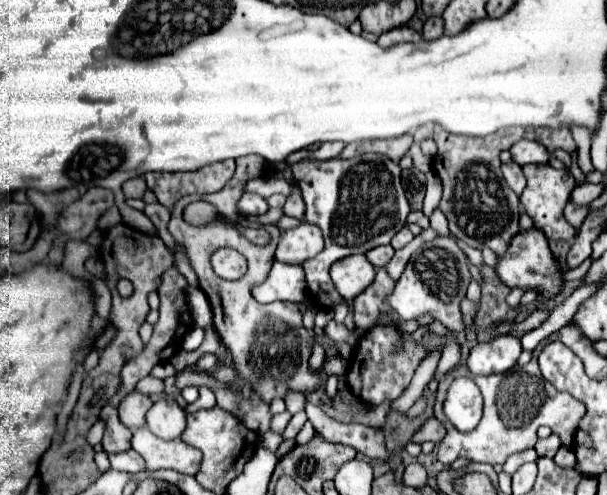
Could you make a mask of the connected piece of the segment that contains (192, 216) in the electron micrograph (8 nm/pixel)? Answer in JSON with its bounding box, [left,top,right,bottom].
[184,200,224,226]

